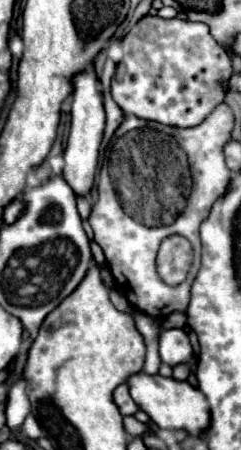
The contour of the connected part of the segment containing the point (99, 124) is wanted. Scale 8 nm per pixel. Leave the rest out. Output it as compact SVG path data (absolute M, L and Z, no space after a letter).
M87 67L85 71L79 71L73 77L73 105L71 105L71 129L67 147L63 151L65 167L63 167L63 179L69 183L69 187L77 195L87 195L93 187L93 177L97 171L97 159L99 159L99 145L103 139L103 127L105 127L105 111L103 103L97 91L97 75L93 67Z

